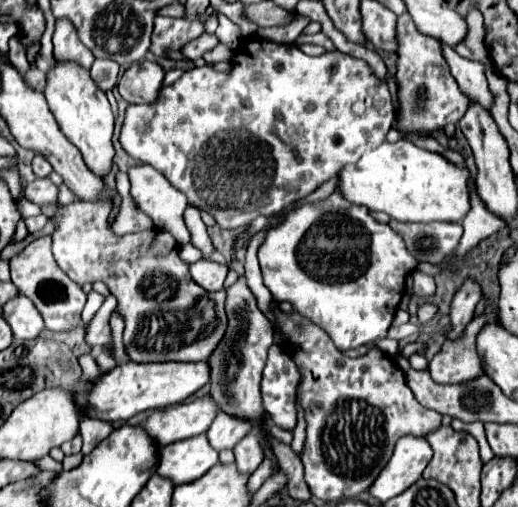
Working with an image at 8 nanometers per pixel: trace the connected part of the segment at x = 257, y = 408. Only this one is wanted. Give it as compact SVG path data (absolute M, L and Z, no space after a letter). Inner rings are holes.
M240 277L232 287L226 289L226 317L228 327L222 343L210 355L210 397L218 403L218 409L226 415L240 417L252 425L252 431L260 435L262 447L266 447L266 455L272 455L270 443L264 433L266 425L266 411L262 407L260 397L260 379L266 365L266 355L270 343L274 343L274 329L270 319L258 309L256 297L246 285L246 279Z

